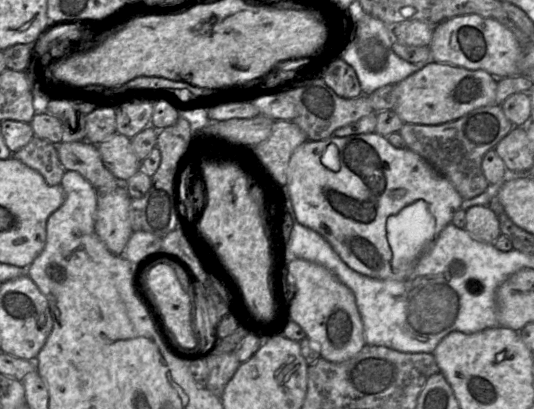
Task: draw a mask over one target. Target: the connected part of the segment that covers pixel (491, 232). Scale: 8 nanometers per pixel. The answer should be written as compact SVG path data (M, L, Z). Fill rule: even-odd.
M488 205L468 208L464 229L477 240L489 244L501 235L499 221Z

